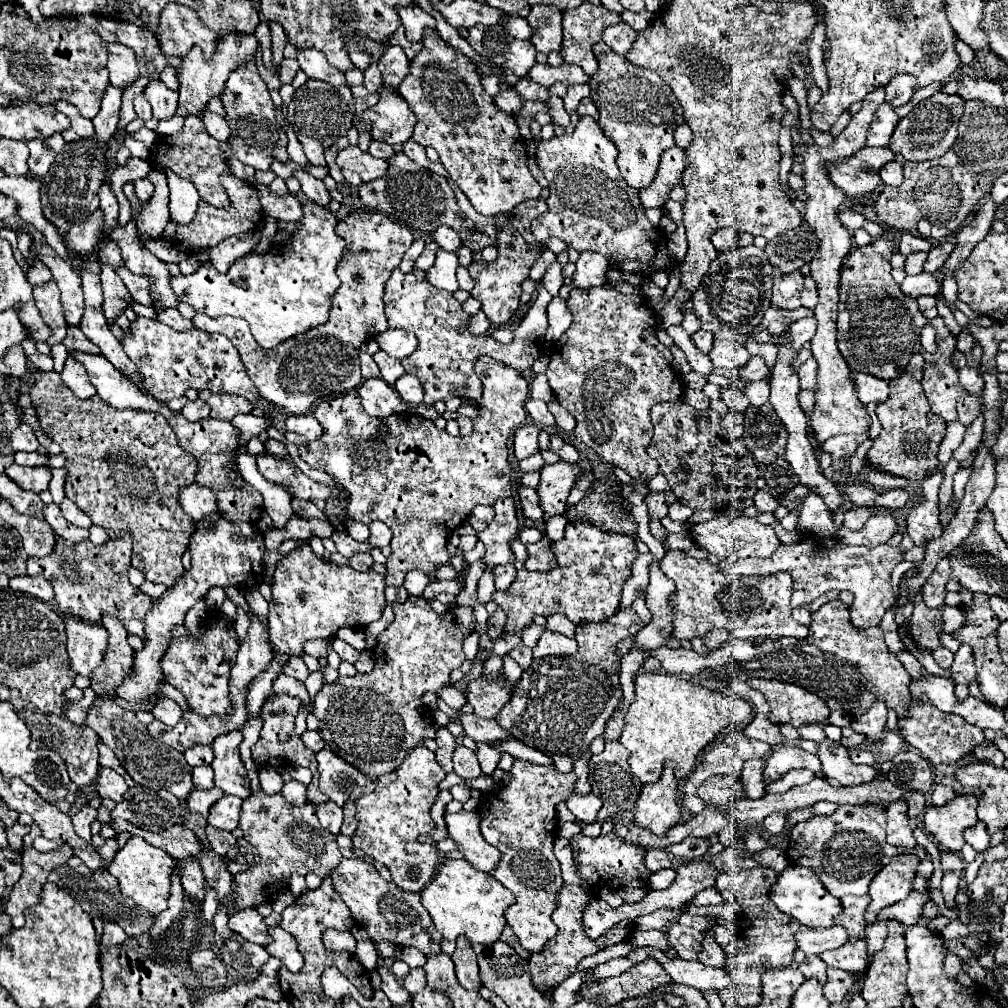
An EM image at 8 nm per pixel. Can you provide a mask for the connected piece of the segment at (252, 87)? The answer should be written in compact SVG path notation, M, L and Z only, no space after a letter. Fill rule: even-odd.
M256 58L240 64L236 72L232 72L232 76L226 80L220 100L228 120L236 120L248 114L276 120L274 104L268 94L268 86L258 72Z

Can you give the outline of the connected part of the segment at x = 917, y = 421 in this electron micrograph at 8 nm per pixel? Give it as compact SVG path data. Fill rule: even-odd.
M914 354L900 378L890 382L890 398L878 404L876 416L882 424L882 432L876 436L874 446L868 450L868 462L876 470L904 476L912 482L924 480L938 466L938 446L946 434L946 422L932 414L928 398L922 388L924 358Z

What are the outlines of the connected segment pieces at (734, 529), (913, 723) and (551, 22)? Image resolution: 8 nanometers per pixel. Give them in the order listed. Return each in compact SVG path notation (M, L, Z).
M718 516L708 522L694 524L690 528L690 536L700 548L706 548L710 554L718 556L720 560L726 560L728 556L772 556L772 552L780 546L780 540L772 526L764 526L748 516L742 516L736 520Z
M910 704L908 716L902 718L898 722L898 726L902 728L902 736L914 746L918 748L926 760L930 760L932 764L956 764L958 758L962 758L964 754L968 754L970 750L974 750L976 744L980 744L984 740L982 732L974 732L976 728L972 724L968 724L954 714L944 714L938 708L932 708L932 704L920 704L914 706Z
M534 6L526 18L532 26L532 44L538 52L560 52L562 44L562 10L552 6Z

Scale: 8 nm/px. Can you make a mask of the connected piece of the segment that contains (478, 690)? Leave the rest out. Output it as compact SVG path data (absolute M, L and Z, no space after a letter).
M482 676L468 684L467 701L480 718L496 718L500 708L510 700L512 690L506 688L498 676L494 682L486 682Z

